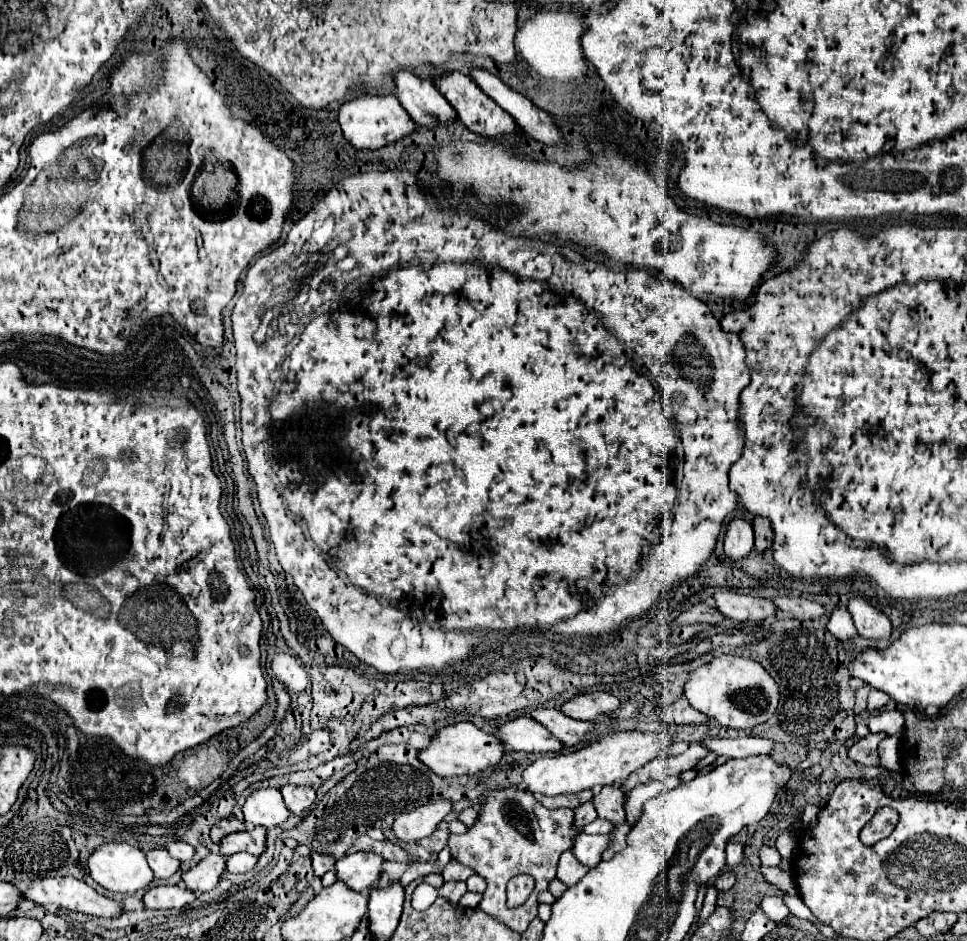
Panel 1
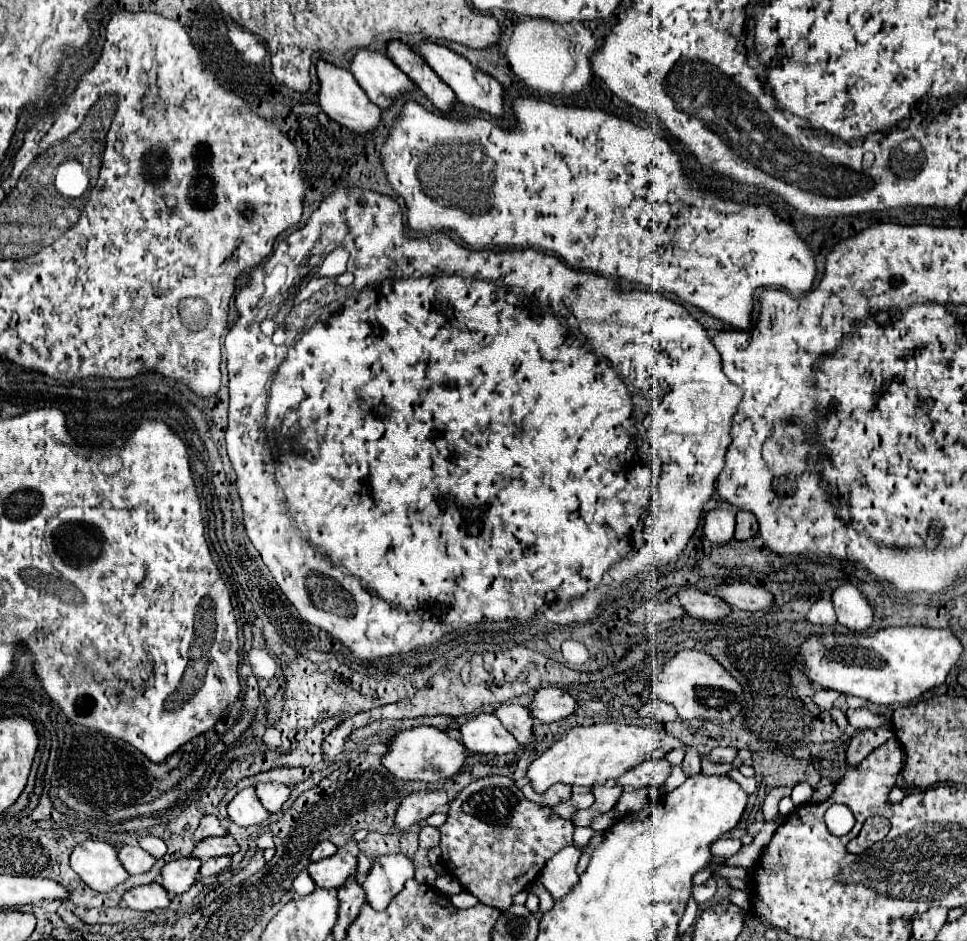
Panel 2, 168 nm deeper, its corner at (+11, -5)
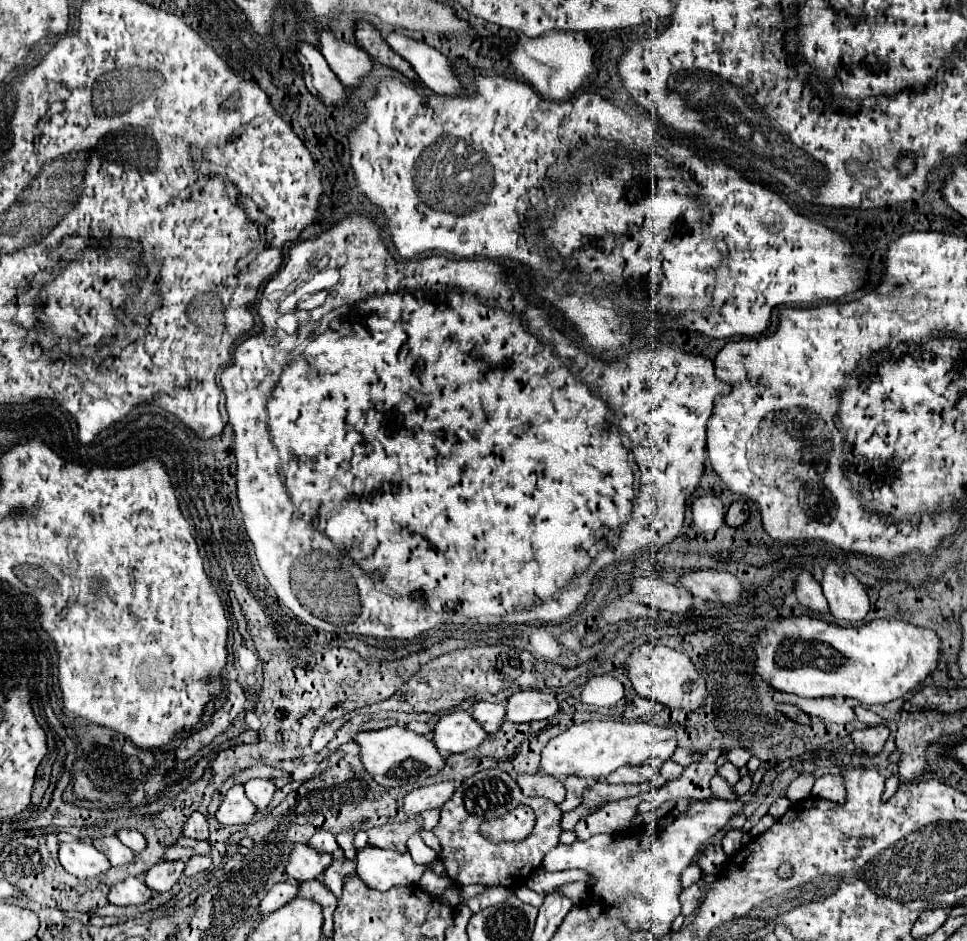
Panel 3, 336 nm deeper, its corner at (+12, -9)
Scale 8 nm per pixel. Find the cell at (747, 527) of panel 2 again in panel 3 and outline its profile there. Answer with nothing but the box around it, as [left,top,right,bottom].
[726,502,750,528]

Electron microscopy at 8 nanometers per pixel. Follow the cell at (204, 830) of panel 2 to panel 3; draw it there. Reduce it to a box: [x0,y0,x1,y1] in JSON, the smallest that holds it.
[184,812,210,840]

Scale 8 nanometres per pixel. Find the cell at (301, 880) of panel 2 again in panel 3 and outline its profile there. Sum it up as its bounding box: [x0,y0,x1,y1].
[260,882,300,916]

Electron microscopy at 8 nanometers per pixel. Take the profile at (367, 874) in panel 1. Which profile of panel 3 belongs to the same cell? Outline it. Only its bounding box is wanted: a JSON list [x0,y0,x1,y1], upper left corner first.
[286,844,332,882]

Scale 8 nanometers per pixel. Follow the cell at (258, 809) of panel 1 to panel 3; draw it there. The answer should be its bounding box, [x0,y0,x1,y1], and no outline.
[216,786,256,826]

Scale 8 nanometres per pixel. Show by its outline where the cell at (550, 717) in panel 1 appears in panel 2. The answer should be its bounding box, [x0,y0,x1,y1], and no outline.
[493,704,533,744]

